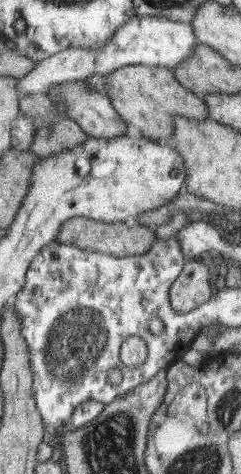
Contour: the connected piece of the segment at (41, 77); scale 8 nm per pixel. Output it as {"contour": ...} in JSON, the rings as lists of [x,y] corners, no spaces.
{"contour":[[[134,16],[118,27],[114,38],[110,38],[101,49],[85,49],[71,46],[45,58],[25,76],[17,81],[19,98],[31,94],[46,94],[54,85],[66,81],[78,81],[93,74],[109,74],[128,65],[164,66],[170,69],[181,65],[192,54],[198,42],[194,28],[188,22],[174,22],[157,16]]]}

